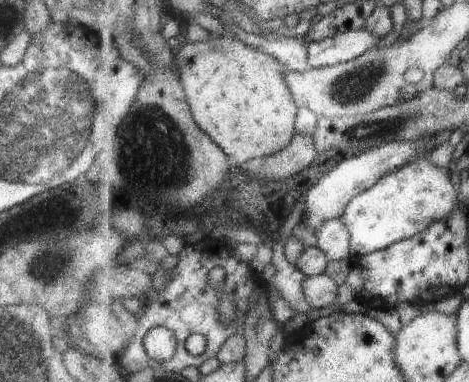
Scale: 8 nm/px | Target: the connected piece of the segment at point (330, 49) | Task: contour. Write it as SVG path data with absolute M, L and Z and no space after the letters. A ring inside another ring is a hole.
M361 29L347 30L322 42L313 42L308 50L313 68L326 68L344 64L362 55L381 43L381 36Z

